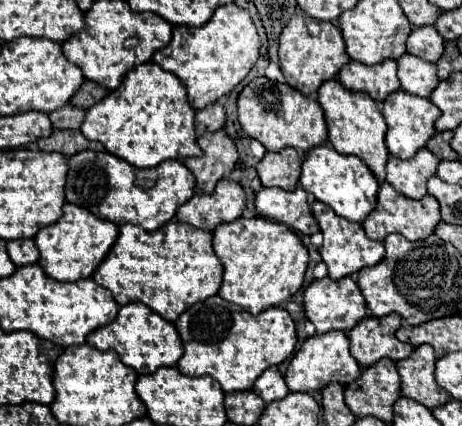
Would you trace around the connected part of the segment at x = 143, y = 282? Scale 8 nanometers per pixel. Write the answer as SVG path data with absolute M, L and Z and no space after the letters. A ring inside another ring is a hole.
M170 221L156 231L144 231L132 223L122 225L118 241L92 279L112 291L118 305L140 301L174 323L184 309L218 293L222 273L222 263L212 249L212 233L188 223Z

